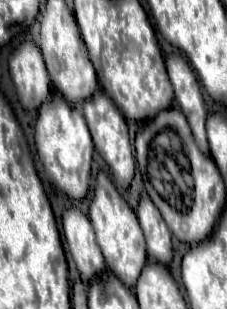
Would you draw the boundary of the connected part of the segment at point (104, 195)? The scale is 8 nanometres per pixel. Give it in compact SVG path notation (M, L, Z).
M102 171L96 177L96 187L94 187L94 197L90 203L88 217L90 217L92 227L96 231L96 241L104 253L108 269L112 269L124 281L124 285L128 285L132 289L140 277L140 271L142 271L146 259L148 259L144 233L140 229L138 217L132 211L132 207L122 199L122 195L114 187L112 179Z

